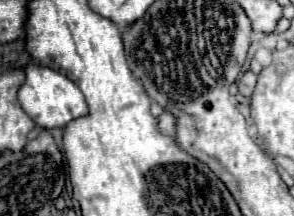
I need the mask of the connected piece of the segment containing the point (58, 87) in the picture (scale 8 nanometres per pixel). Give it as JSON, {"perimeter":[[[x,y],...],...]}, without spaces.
{"perimeter":[[[27,64],[23,72],[25,72],[25,82],[19,88],[19,102],[35,124],[43,128],[63,128],[73,118],[87,114],[87,104],[81,90],[61,72],[39,64]]]}

